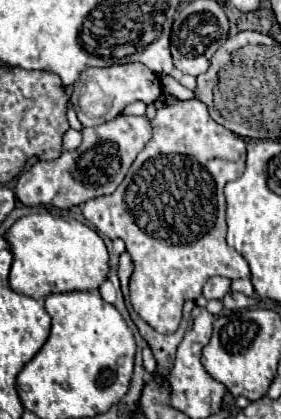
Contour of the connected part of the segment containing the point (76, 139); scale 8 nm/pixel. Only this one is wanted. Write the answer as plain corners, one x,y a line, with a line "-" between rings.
67,130
65,136
63,136
63,150
71,152
71,150
75,150
79,144
81,144
81,132
77,132
77,130

